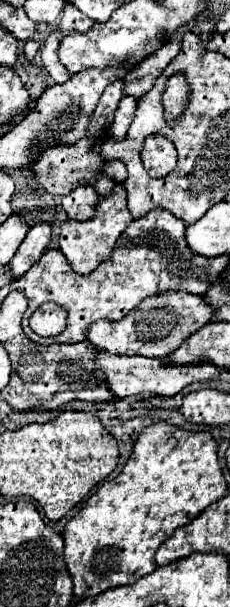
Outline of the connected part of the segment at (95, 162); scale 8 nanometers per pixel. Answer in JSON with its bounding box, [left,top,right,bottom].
[30,81,124,197]

